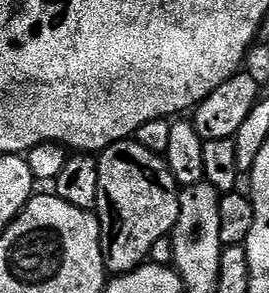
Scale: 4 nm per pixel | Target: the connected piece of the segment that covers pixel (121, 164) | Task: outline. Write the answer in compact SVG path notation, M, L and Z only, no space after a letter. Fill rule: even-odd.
M136 139L116 141L97 157L99 195L95 216L101 222L101 250L109 275L129 273L149 261L149 252L159 239L172 234L179 219L181 189L160 153L139 147Z

